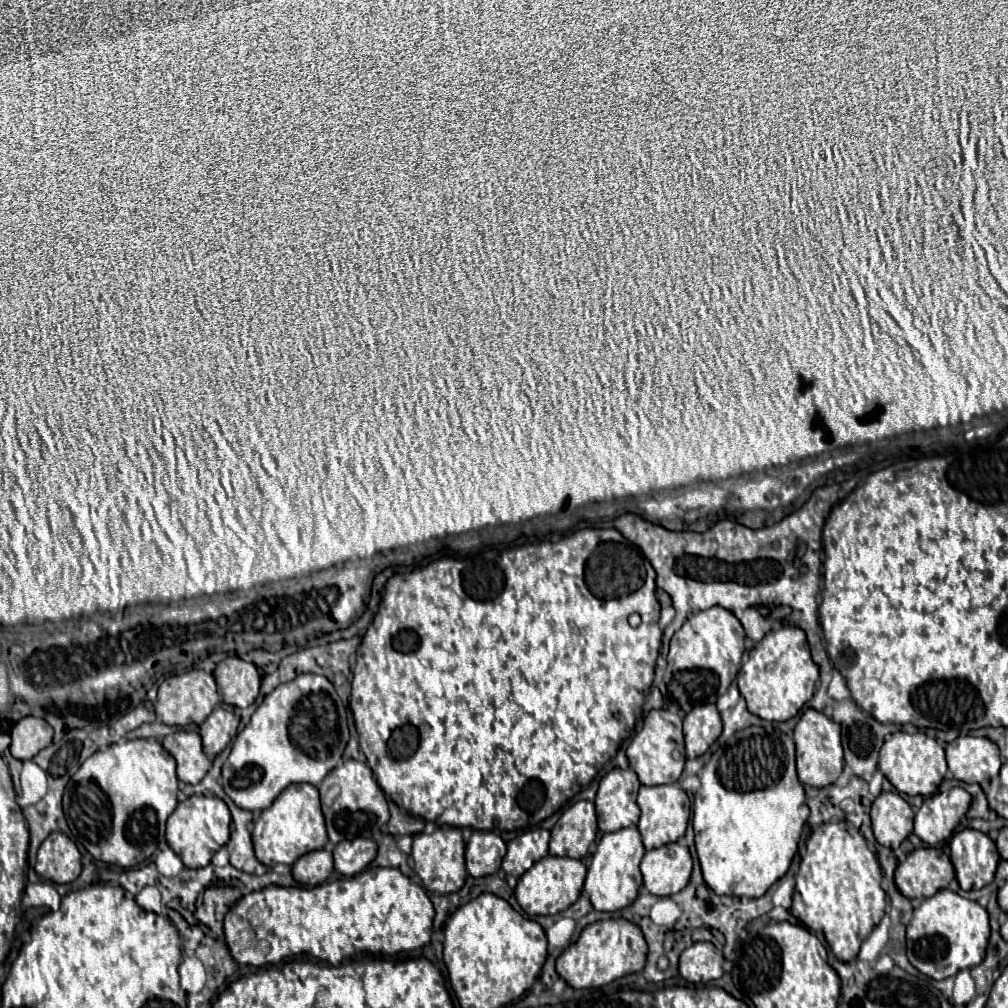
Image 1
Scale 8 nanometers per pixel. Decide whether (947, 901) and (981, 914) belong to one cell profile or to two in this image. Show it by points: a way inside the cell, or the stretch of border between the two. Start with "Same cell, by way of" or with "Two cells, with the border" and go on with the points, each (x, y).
Same cell, by way of (962, 902), (981, 912)

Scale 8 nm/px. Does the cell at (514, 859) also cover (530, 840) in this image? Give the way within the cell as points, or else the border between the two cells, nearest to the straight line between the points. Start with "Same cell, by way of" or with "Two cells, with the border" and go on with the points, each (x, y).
Same cell, by way of (523, 851)

